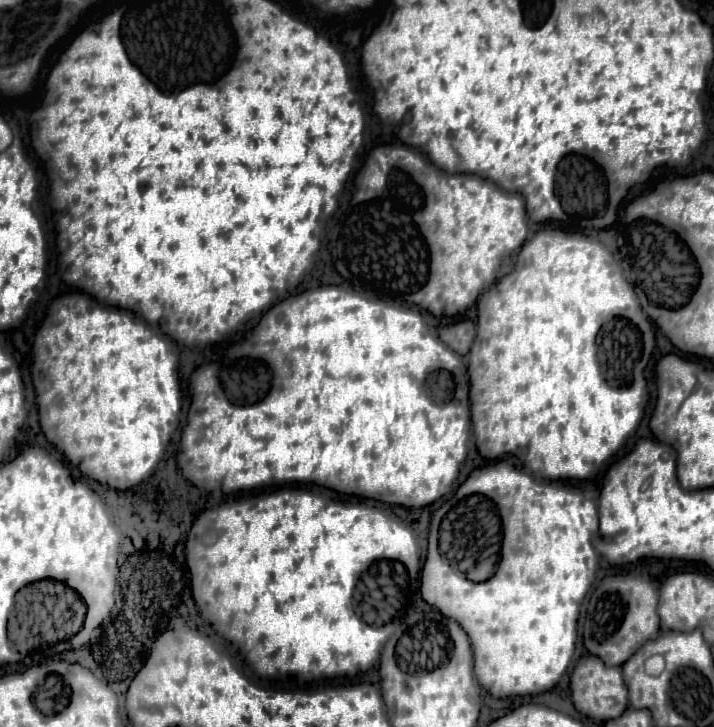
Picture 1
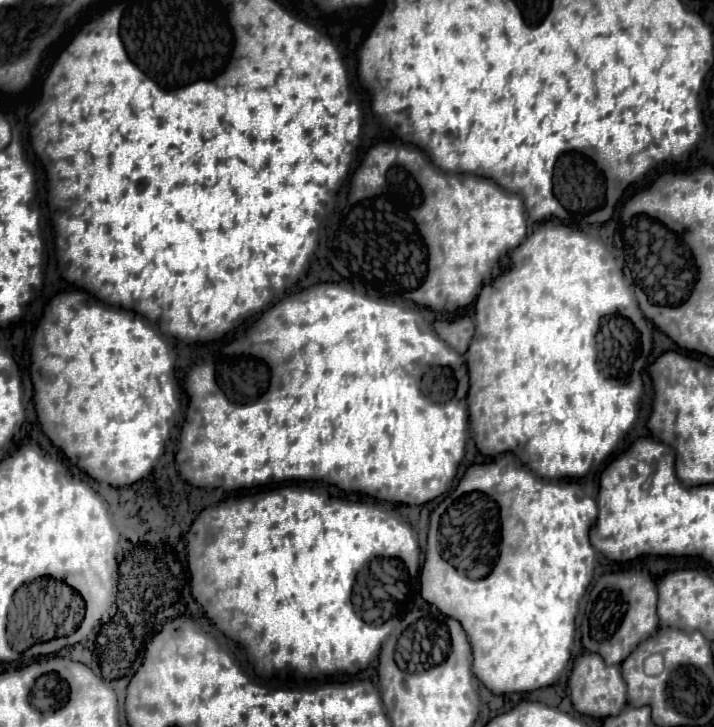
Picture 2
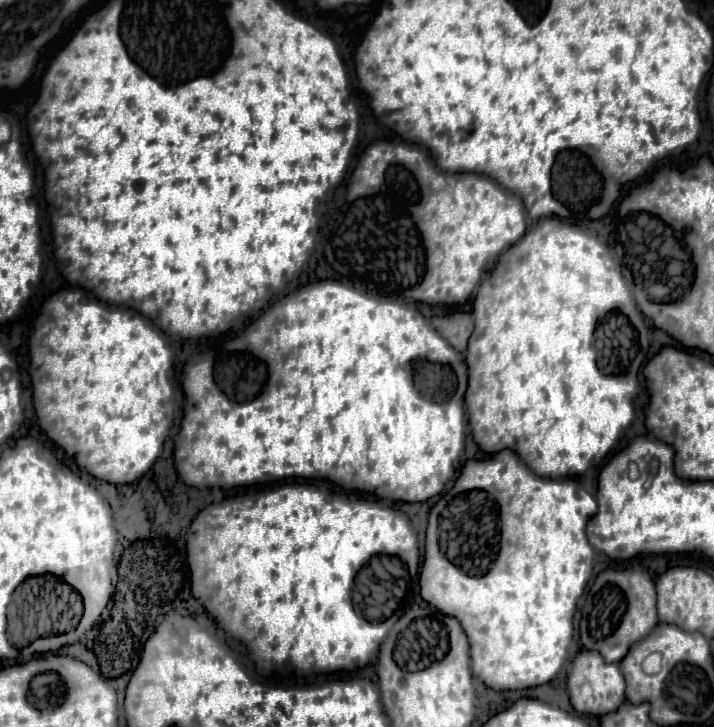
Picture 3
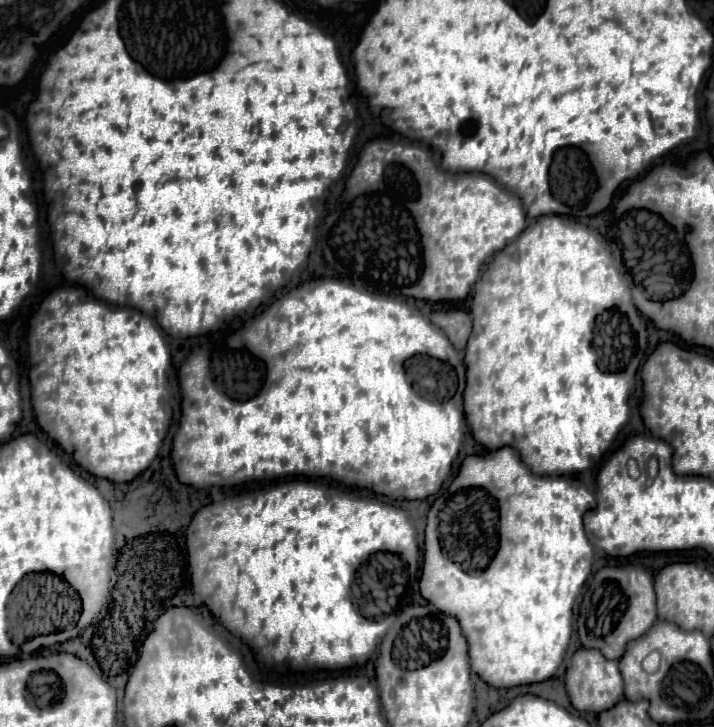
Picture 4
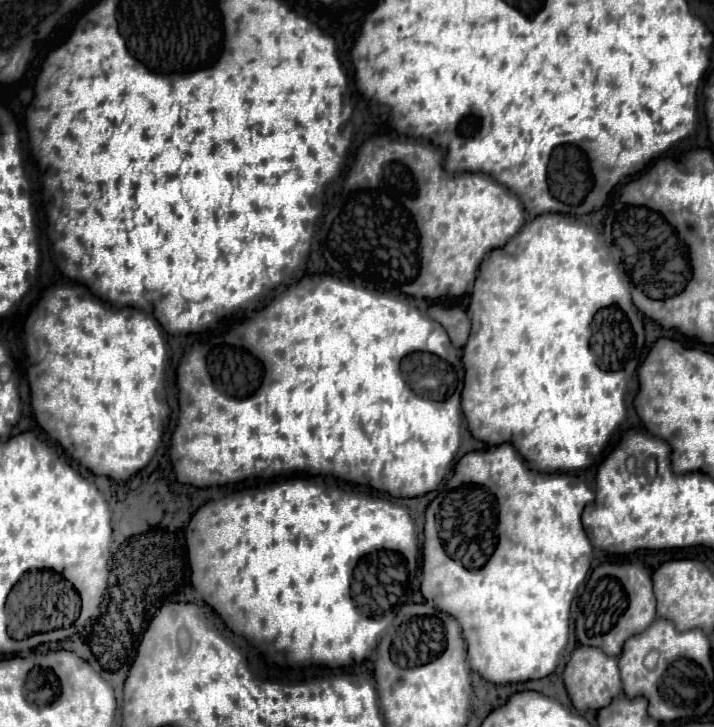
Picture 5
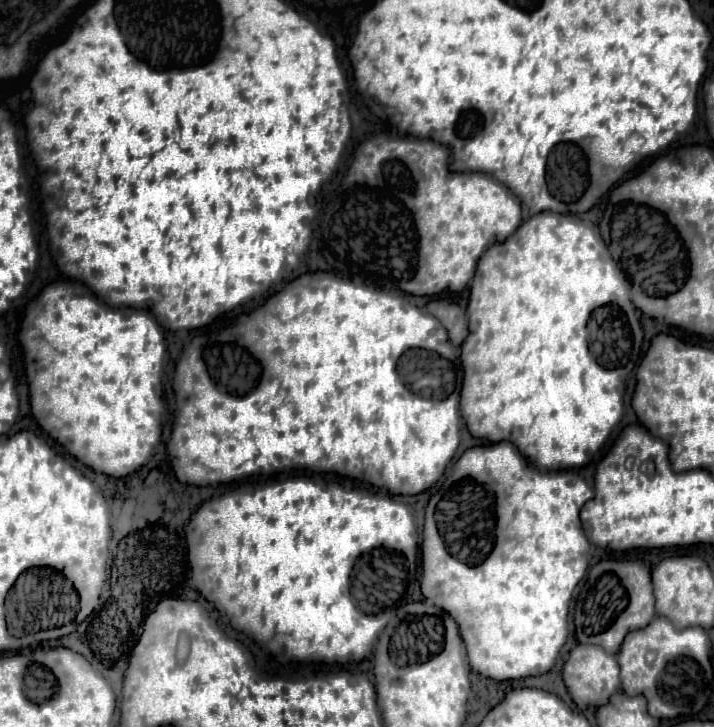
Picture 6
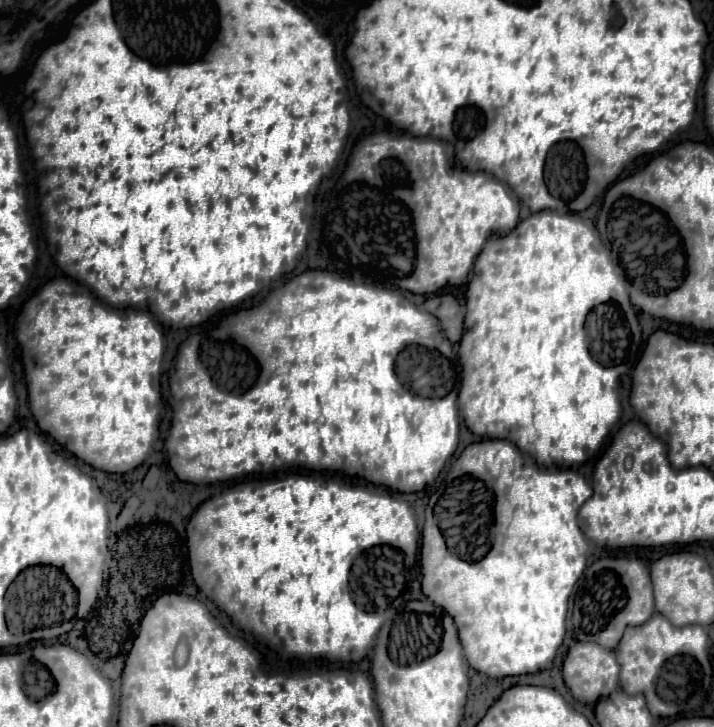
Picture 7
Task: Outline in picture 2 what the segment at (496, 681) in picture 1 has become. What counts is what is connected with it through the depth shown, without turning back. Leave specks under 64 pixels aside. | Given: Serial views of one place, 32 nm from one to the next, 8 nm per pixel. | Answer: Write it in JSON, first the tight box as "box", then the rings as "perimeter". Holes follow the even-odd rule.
{"box":[420,452,596,694],"perimeter":[[[506,452],[492,462],[484,464],[470,464],[462,476],[462,480],[456,484],[456,488],[432,510],[430,514],[430,526],[428,526],[428,544],[426,544],[426,560],[420,572],[420,594],[422,598],[436,606],[446,616],[452,616],[454,620],[460,620],[462,628],[466,630],[472,646],[472,672],[476,678],[494,694],[506,694],[506,692],[530,692],[538,690],[542,686],[550,686],[558,680],[560,672],[570,660],[570,646],[574,640],[574,618],[578,612],[578,600],[584,596],[594,570],[594,548],[588,538],[588,528],[596,520],[596,502],[584,494],[582,486],[578,482],[552,481],[538,476],[518,464],[516,456],[512,452]],[[546,550],[546,558],[542,562],[536,552]]]}

